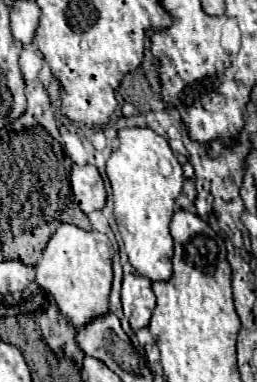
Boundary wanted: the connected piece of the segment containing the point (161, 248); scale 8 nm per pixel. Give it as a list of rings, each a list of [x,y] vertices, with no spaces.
[[[121,128],[117,132],[119,148],[107,160],[107,178],[113,188],[113,214],[125,252],[133,268],[149,280],[171,278],[173,240],[169,222],[175,212],[175,198],[183,186],[183,170],[173,156],[167,138],[151,128]]]

